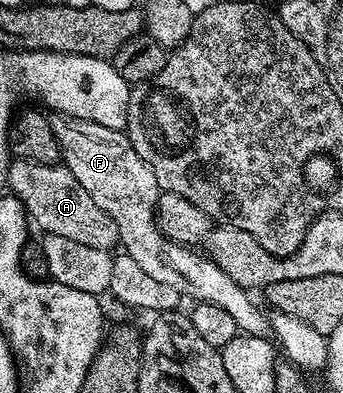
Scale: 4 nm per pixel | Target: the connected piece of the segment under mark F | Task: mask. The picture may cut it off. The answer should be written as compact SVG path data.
M73 115L51 116L52 132L60 146L63 166L74 173L78 185L94 197L94 205L102 209L118 225L119 246L134 257L136 264L147 276L162 287L173 287L181 296L189 295L196 303L218 305L234 317L237 328L246 335L264 335L270 319L256 308L245 288L237 285L207 254L191 246L170 241L156 226L156 203L162 194L158 181L146 161L138 157L134 145L124 131L106 129L94 121L82 121Z

